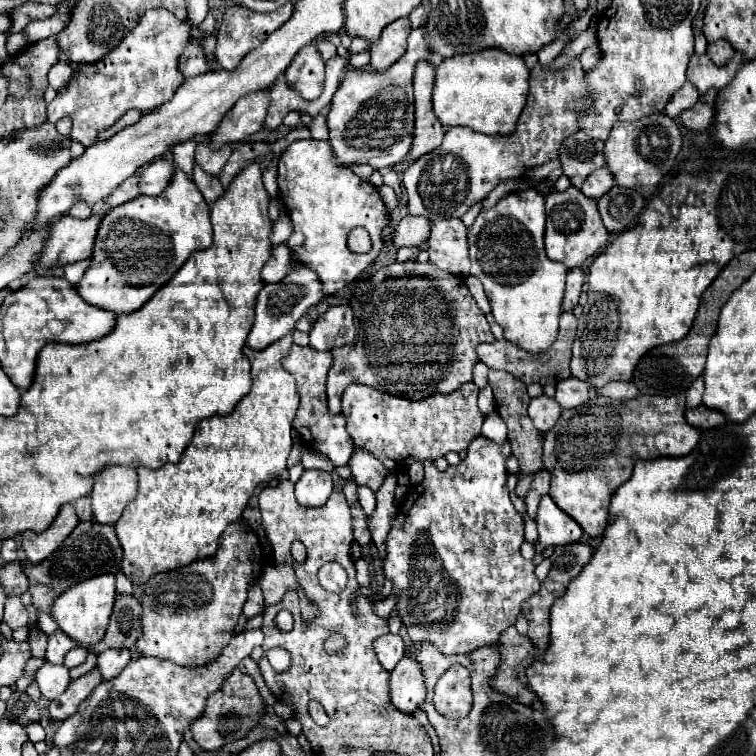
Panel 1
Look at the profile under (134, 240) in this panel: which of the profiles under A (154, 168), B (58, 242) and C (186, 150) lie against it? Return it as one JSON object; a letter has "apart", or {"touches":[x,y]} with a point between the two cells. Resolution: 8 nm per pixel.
{"A":{"touches":[164,189]},"B":{"touches":[97,232]},"C":{"touches":[183,172]}}

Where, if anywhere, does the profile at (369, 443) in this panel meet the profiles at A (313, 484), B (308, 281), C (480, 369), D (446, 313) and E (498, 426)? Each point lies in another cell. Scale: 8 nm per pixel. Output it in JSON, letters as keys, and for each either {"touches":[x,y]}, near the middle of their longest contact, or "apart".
{"A":"apart","B":"apart","C":{"touches":[475,384]},"D":{"touches":[398,395]},"E":{"touches":[481,426]}}

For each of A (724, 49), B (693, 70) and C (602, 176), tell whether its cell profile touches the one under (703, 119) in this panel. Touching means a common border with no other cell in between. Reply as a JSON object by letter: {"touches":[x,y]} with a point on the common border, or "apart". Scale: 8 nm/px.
{"A":"apart","B":{"touches":[710,89]},"C":"apart"}

